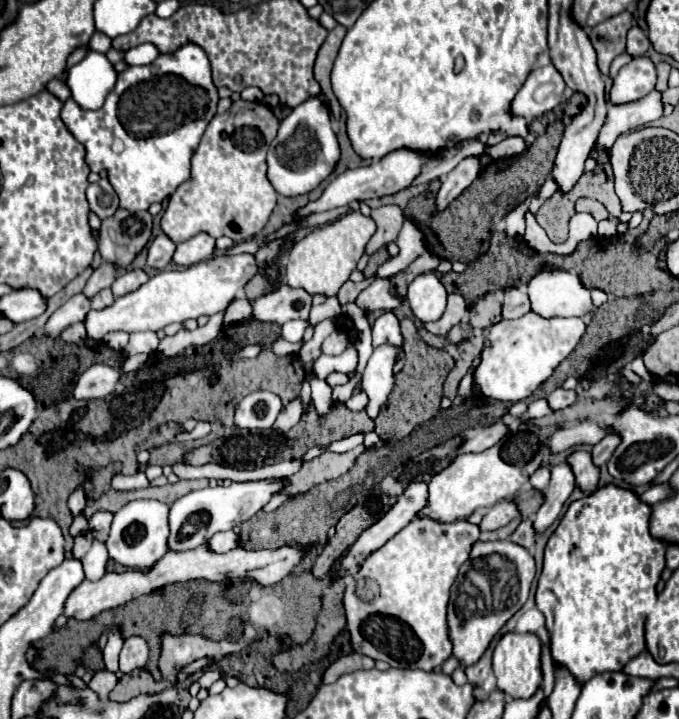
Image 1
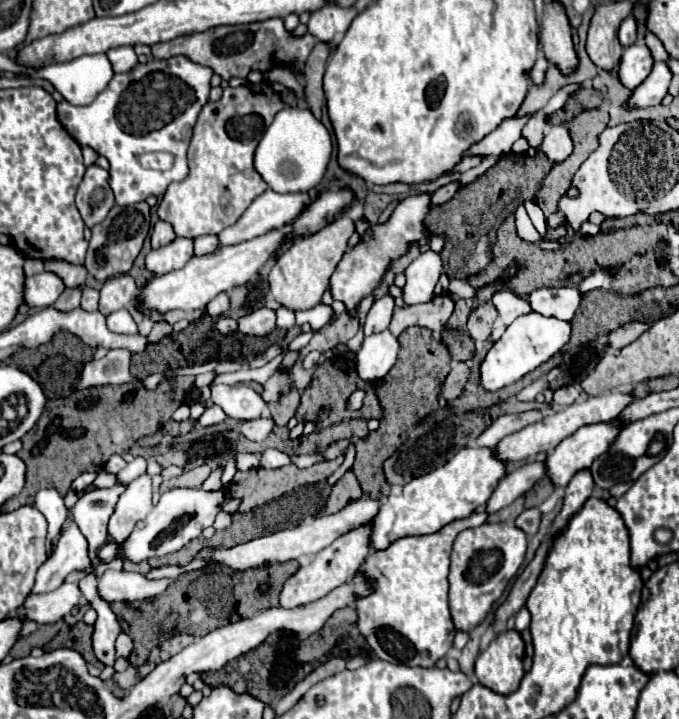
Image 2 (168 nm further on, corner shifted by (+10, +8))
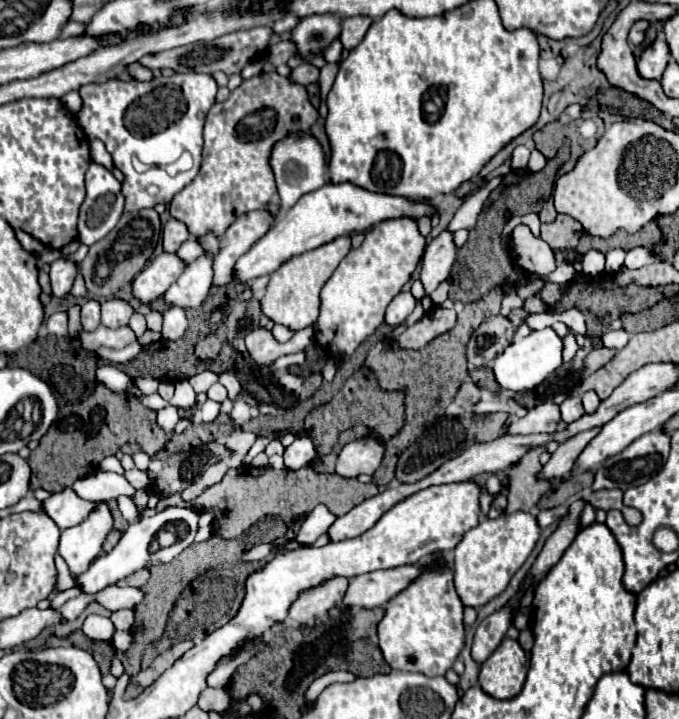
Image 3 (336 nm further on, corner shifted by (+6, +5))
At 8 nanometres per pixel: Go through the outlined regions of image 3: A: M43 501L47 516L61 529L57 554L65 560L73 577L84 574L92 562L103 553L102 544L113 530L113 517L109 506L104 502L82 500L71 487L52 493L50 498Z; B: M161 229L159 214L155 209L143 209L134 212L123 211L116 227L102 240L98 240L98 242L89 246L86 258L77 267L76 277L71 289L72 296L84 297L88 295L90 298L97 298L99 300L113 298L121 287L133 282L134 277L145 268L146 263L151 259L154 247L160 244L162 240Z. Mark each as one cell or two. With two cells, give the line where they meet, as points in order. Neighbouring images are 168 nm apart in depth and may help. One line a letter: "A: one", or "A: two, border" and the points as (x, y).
A: two, border (99, 503), (80, 523), (67, 525), (61, 529)
B: two, border (79, 266), (84, 280), (87, 294)

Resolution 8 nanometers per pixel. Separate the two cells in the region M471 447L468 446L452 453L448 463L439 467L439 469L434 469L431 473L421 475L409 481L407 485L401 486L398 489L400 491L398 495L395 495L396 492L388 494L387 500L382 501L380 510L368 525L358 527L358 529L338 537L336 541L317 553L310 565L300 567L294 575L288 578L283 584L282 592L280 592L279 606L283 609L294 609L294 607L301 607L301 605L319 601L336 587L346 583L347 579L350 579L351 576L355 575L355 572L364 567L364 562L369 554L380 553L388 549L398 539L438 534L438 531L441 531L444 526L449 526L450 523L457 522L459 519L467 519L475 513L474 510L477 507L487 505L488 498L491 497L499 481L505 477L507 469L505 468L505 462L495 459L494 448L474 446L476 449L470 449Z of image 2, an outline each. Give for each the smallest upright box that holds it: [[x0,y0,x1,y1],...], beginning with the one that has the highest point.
[[368,446,505,553],[279,525,371,609]]

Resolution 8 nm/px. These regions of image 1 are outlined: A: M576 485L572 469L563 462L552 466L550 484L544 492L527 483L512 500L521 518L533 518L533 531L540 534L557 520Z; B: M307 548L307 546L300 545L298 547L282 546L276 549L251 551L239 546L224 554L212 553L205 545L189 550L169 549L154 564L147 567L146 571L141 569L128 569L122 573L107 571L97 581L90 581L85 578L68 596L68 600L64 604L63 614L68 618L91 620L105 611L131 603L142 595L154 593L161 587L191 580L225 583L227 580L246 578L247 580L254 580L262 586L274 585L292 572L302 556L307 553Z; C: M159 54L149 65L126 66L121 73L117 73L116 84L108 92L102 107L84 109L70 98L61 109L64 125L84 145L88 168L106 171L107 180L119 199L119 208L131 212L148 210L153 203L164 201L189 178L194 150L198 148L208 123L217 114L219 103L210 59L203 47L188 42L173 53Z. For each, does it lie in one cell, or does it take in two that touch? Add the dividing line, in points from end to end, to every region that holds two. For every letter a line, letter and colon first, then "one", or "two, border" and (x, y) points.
A: two, border (543, 492), (543, 501), (533, 517)
B: one
C: one

